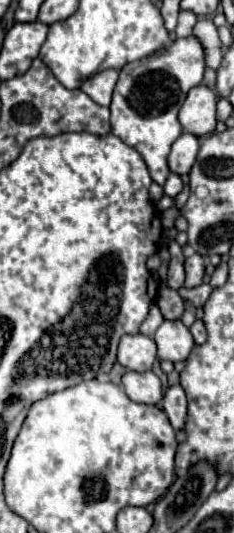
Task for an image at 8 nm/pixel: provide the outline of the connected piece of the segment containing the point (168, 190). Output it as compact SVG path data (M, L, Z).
M171 172L169 178L167 178L167 182L163 184L163 190L165 190L165 196L175 198L175 196L183 190L183 180L181 180L181 176L175 174L175 172Z

